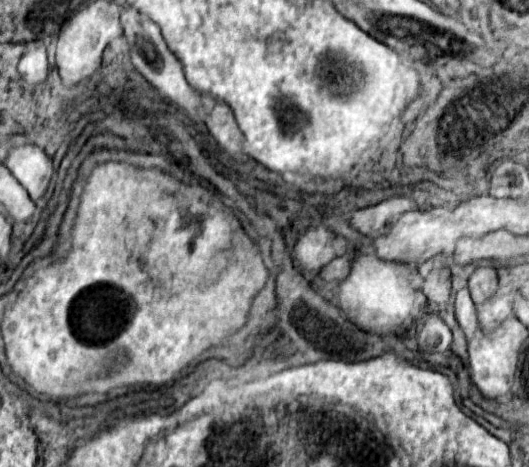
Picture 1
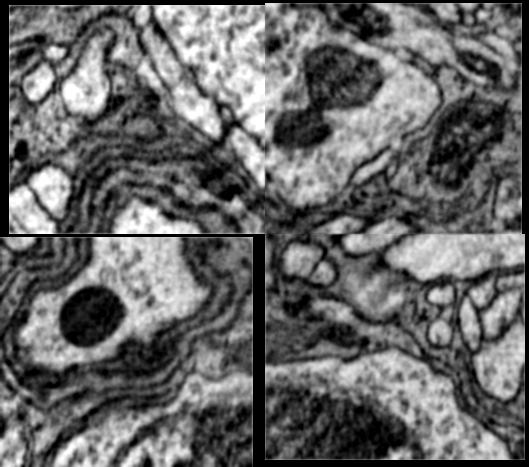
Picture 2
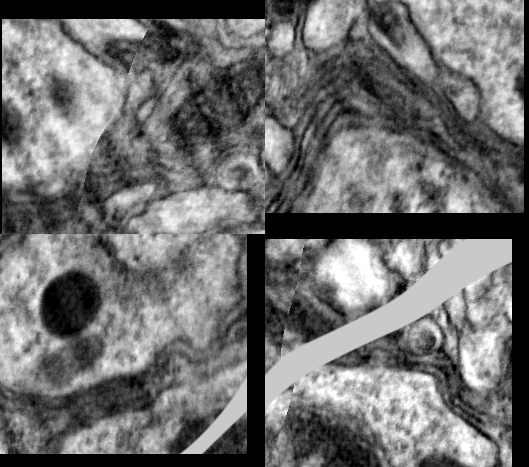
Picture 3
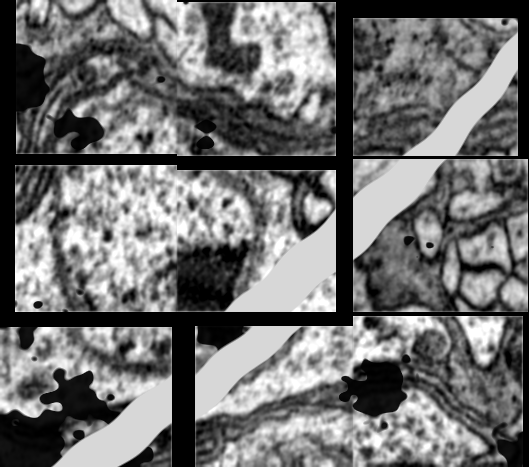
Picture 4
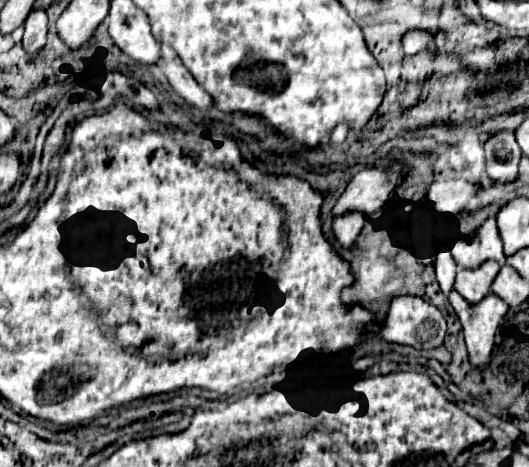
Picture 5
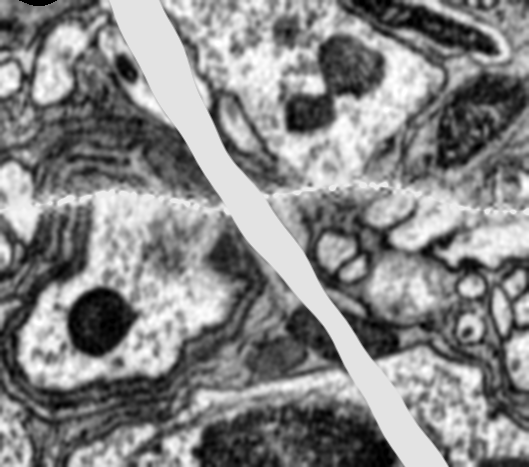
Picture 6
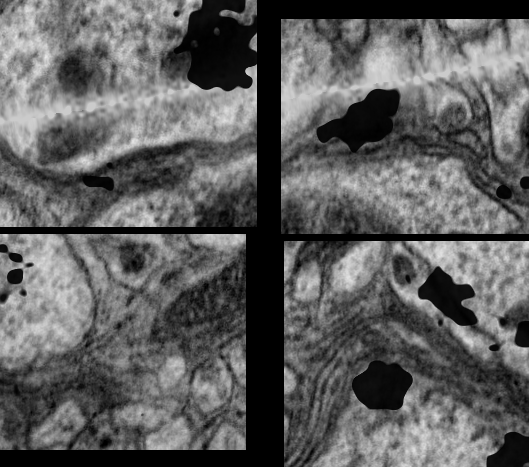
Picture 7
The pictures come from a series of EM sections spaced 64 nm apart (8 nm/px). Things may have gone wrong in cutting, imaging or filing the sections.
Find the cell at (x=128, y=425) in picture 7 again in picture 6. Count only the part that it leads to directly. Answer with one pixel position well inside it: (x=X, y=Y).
(x=382, y=215)

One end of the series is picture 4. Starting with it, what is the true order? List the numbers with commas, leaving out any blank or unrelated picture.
4, 5, 7, 3, 1, 6, 2

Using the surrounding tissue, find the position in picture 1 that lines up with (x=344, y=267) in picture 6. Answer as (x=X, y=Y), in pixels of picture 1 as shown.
(x=322, y=273)

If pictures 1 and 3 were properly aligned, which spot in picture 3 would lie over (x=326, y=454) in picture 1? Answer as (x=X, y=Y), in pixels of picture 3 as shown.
(x=315, y=452)

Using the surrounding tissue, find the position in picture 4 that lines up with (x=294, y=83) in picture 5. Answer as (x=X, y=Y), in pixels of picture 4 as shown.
(x=264, y=71)

